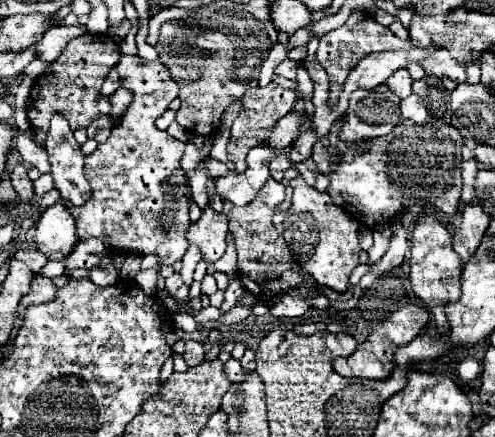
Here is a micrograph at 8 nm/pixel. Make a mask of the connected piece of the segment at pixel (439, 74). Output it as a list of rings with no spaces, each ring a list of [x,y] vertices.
[[[439,49],[436,53],[428,56],[419,62],[427,76],[437,77],[438,79],[453,79],[455,83],[465,81],[465,65],[459,65],[445,49]]]

